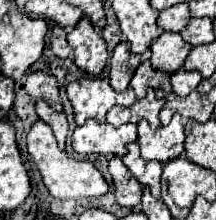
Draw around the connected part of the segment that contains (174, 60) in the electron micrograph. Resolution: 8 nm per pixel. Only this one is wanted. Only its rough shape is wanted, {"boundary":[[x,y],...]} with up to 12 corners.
{"boundary":[[163,31],[151,45],[151,65],[175,73],[191,47]]}

